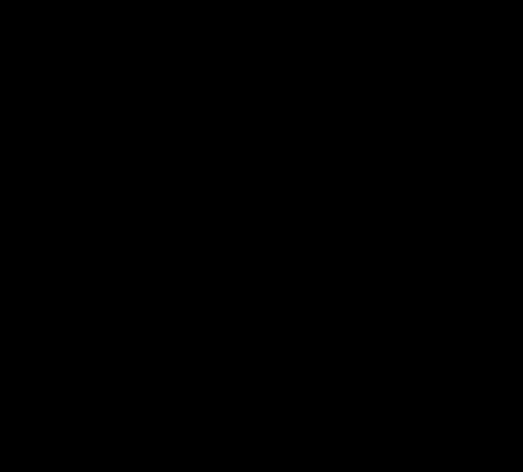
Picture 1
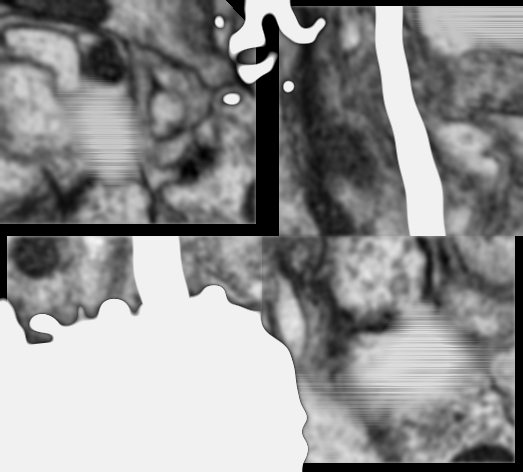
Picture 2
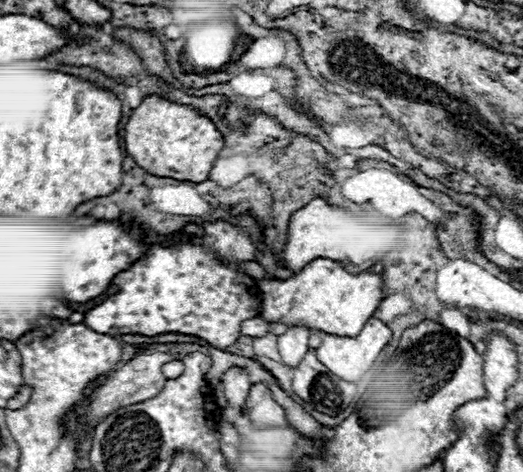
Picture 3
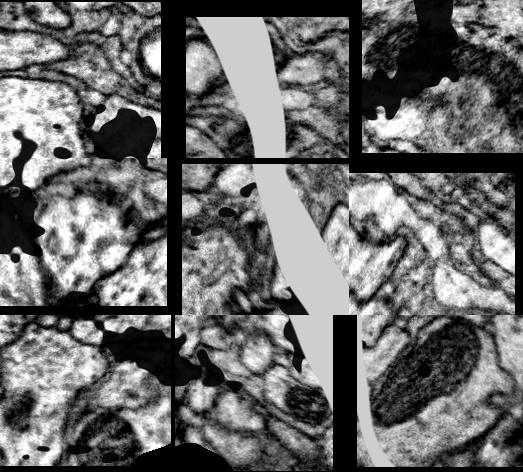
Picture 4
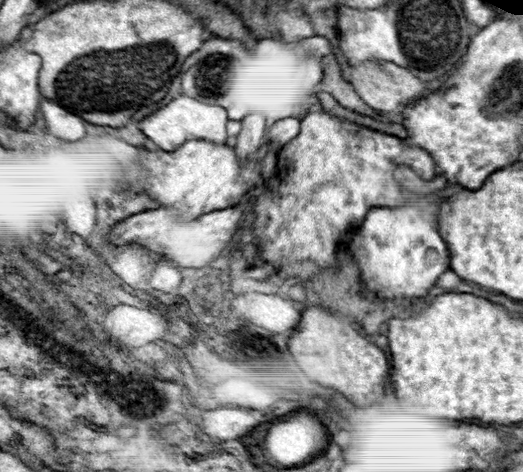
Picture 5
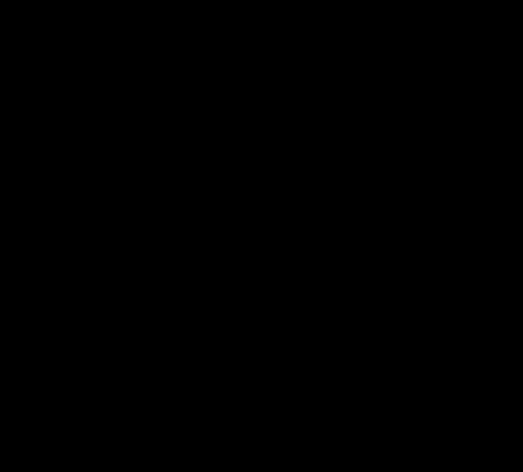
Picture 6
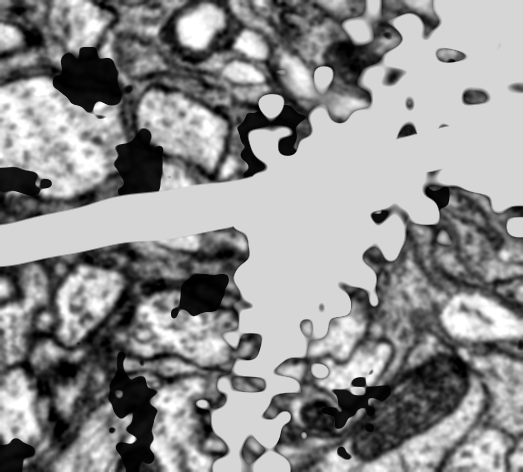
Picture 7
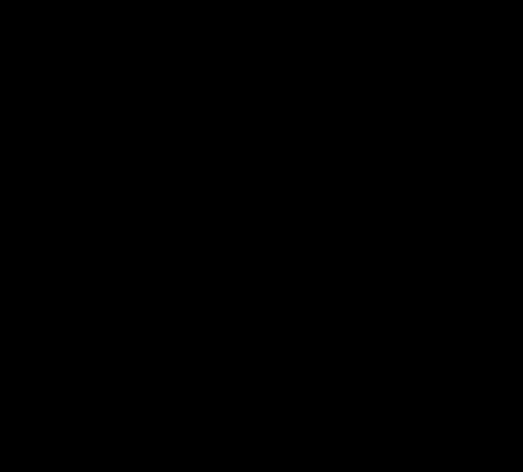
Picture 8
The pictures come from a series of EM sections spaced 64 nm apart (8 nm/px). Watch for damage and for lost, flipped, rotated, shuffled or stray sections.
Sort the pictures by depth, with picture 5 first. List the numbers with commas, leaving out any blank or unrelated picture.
5, 4, 3, 2, 7

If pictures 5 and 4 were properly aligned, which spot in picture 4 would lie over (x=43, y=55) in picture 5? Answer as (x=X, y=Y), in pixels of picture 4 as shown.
(x=498, y=370)

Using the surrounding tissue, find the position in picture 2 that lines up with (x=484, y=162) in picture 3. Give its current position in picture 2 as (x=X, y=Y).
(x=324, y=117)

